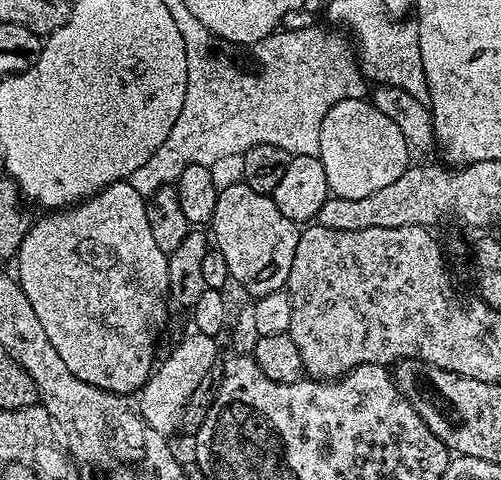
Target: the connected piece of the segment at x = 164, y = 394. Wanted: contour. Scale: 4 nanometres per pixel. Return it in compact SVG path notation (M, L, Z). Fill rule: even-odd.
M190 333L187 339L182 339L170 352L166 355L166 360L159 362L155 366L151 376L146 380L140 394L136 399L136 406L142 413L142 419L148 421L148 425L152 425L152 429L156 429L162 435L167 437L173 436L172 433L182 423L182 412L190 403L190 398L196 393L196 385L200 385L200 380L208 377L215 370L214 362L218 359L218 342L219 340L212 335L199 335Z

